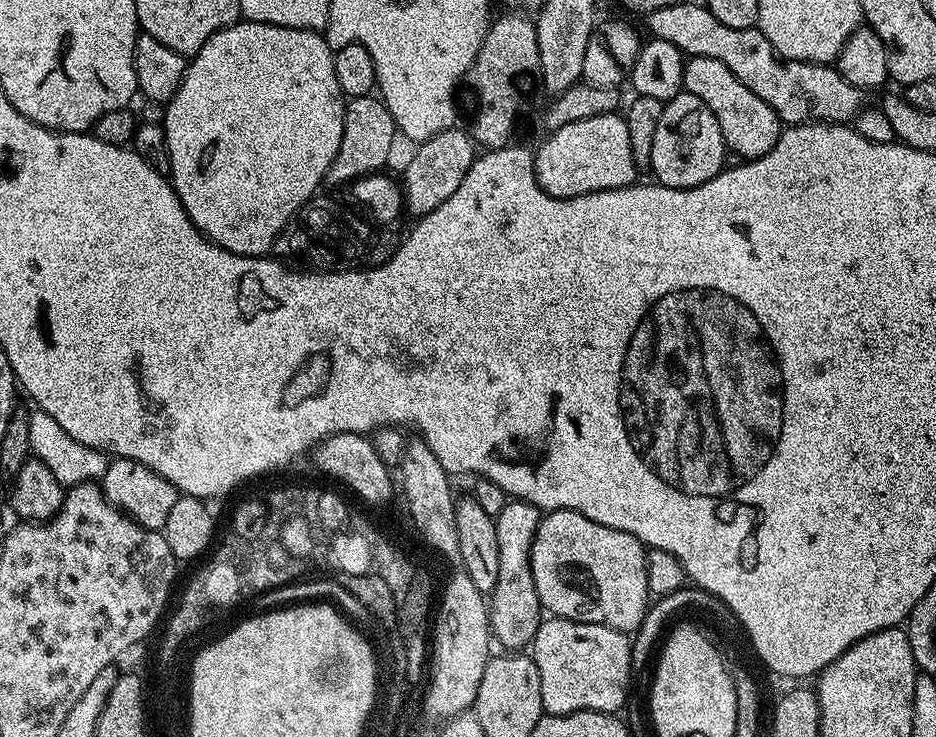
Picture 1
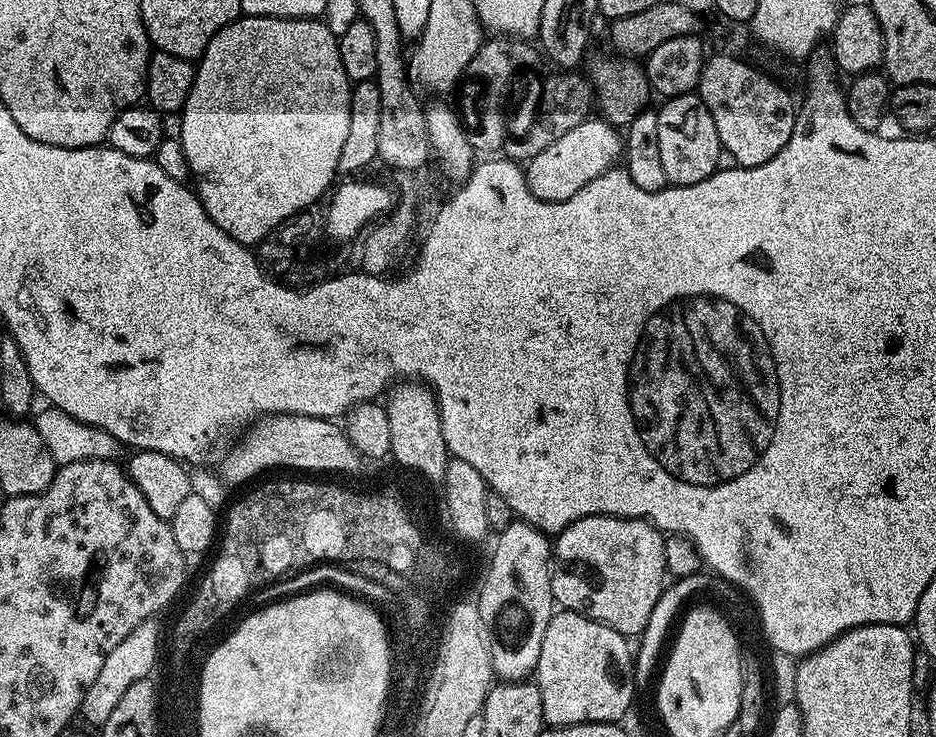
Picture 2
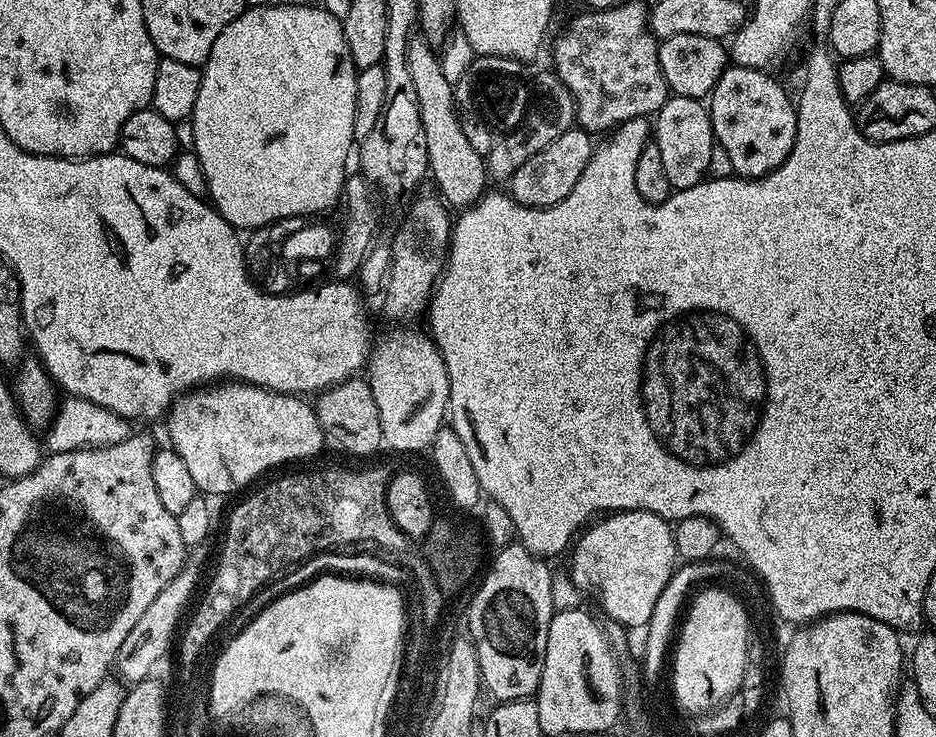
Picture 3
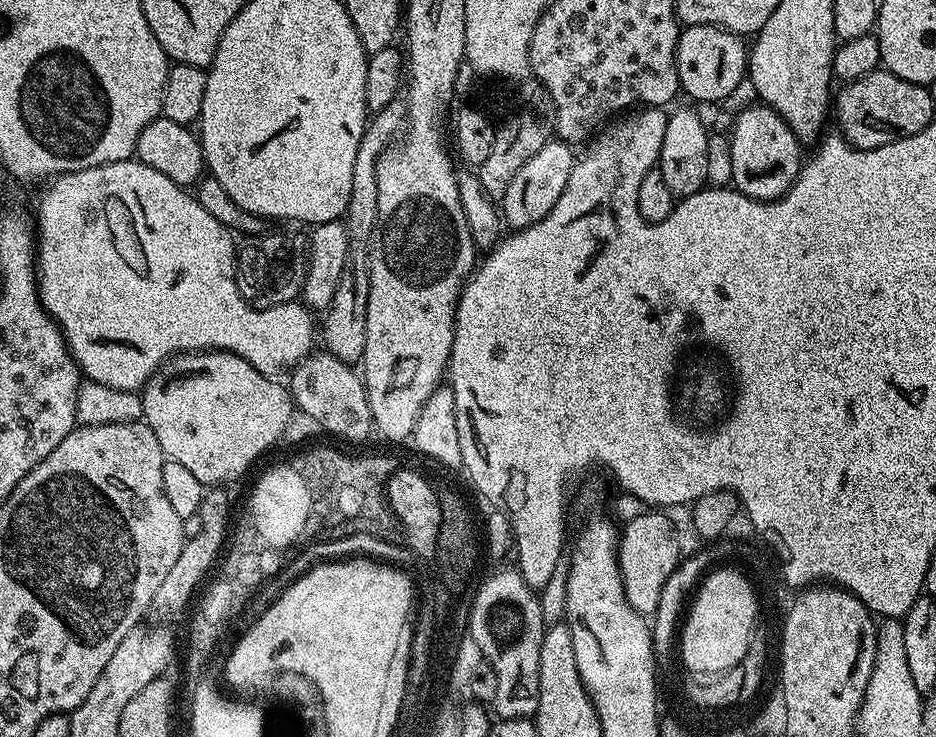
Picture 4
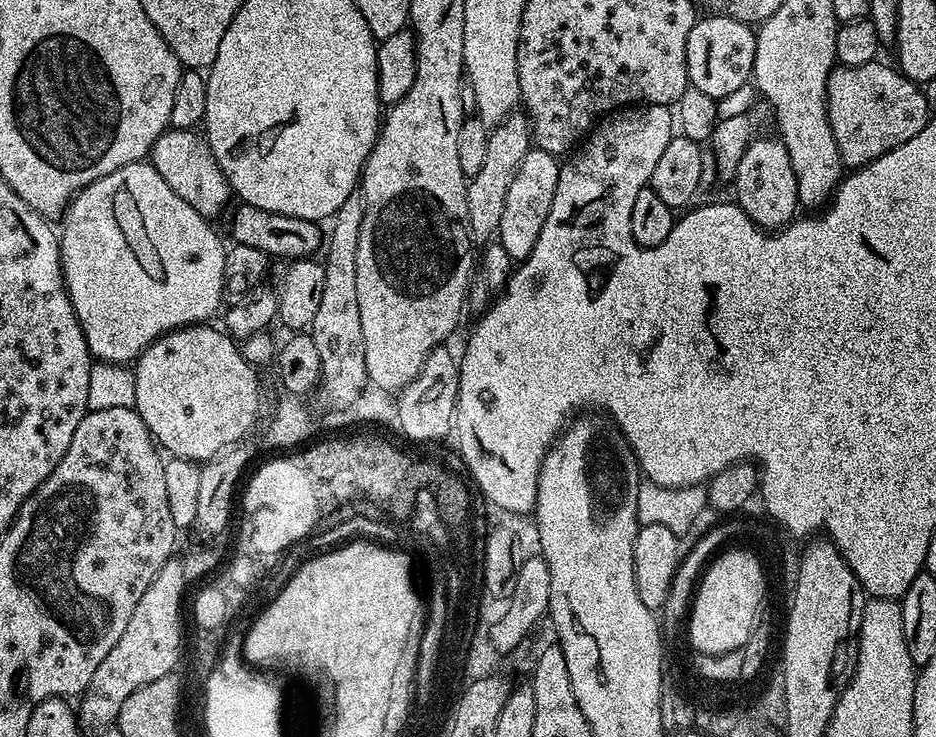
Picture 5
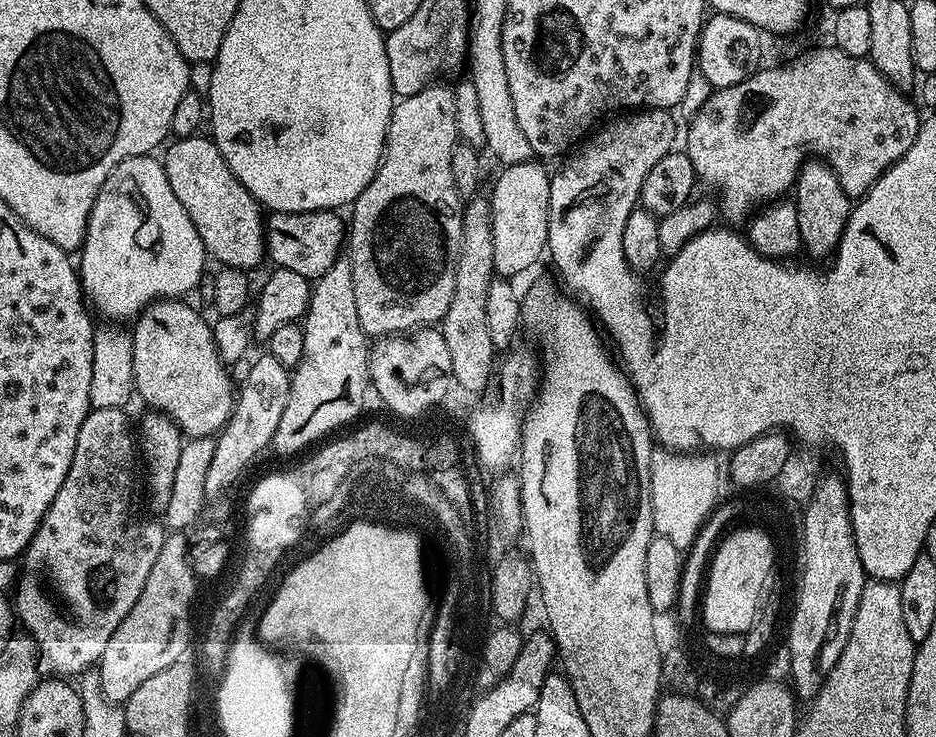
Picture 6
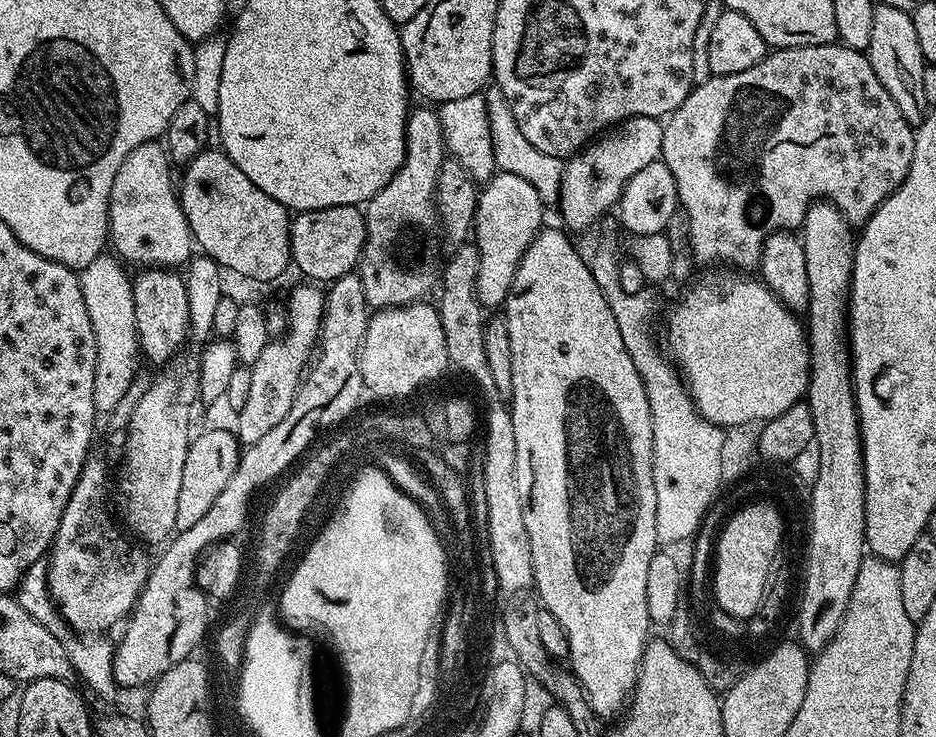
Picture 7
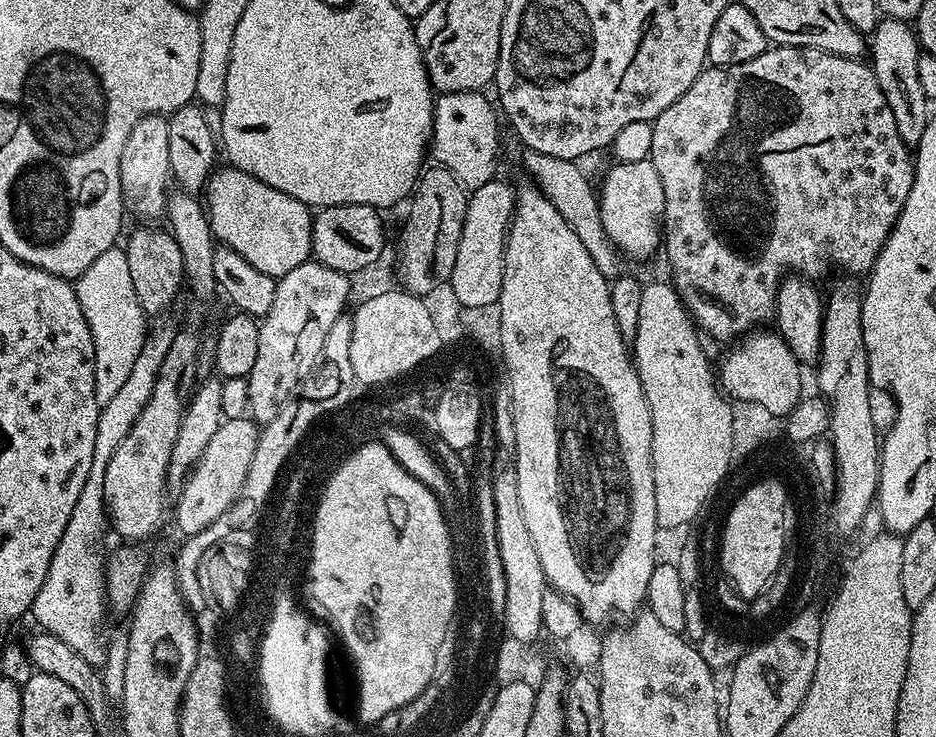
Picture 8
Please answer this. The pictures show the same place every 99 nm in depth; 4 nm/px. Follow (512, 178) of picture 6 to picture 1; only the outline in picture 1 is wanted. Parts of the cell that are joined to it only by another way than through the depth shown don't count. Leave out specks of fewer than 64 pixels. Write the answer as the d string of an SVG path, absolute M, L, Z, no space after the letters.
M623 115L582 118L582 122L570 122L570 126L548 132L545 137L544 145L535 149L534 159L536 181L546 194L565 200L637 183L638 169L634 150L630 150L630 130L626 130Z

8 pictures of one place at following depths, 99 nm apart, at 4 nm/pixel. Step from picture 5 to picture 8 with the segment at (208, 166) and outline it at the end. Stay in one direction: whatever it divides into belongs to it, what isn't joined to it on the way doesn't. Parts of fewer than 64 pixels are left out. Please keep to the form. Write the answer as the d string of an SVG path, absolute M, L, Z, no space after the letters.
M231 166L215 169L205 184L204 207L214 238L268 277L280 279L311 257L311 209L253 175Z

